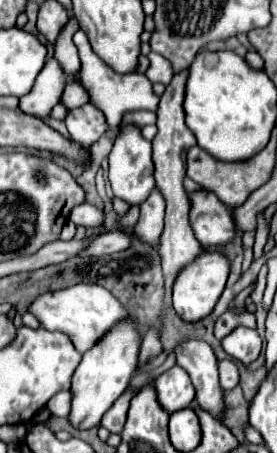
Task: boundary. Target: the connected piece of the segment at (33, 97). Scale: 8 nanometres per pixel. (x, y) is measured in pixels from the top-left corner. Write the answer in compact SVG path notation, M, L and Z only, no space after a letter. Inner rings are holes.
M50 58L42 72L38 74L32 90L20 98L20 110L24 114L44 118L58 104L64 86L74 80L74 74L64 74L56 58Z

